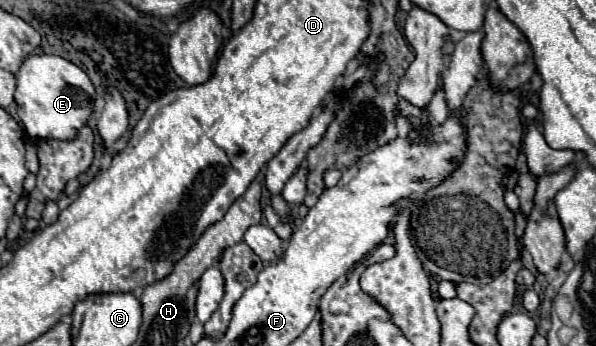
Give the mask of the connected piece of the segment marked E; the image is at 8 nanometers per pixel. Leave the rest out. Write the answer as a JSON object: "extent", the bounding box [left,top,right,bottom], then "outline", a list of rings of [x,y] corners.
{"extent":[16,54,94,140],"outline":[[[34,54],[26,58],[20,66],[16,84],[16,104],[18,116],[26,128],[26,134],[32,140],[38,138],[56,138],[70,140],[76,136],[78,128],[82,128],[92,114],[92,98],[94,86],[86,72],[72,64],[66,58],[50,56],[50,54]]]}

